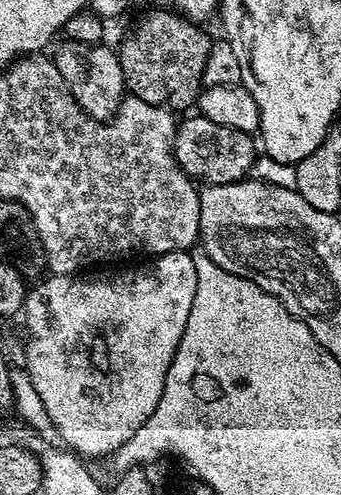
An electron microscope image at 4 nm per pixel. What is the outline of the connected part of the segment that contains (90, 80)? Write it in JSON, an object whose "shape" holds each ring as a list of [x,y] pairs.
{"shape":[[[68,39],[60,40],[54,49],[53,60],[61,78],[67,84],[68,94],[93,119],[100,122],[111,120],[124,101],[127,87],[118,52],[112,46],[110,49],[107,43],[87,44]]]}

